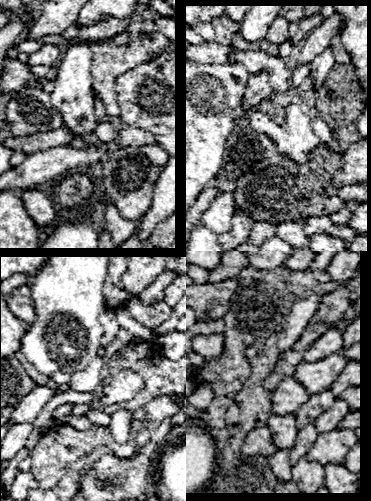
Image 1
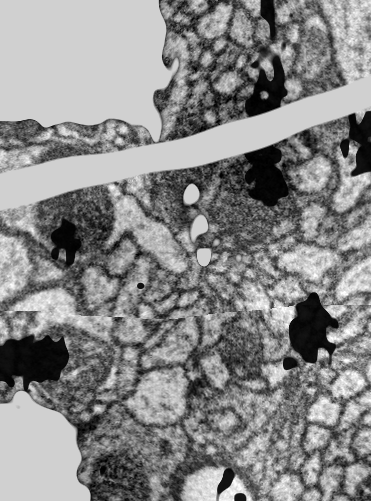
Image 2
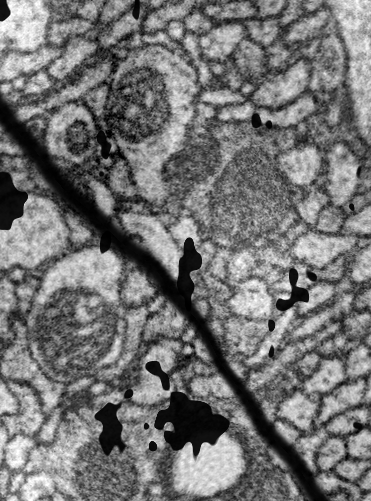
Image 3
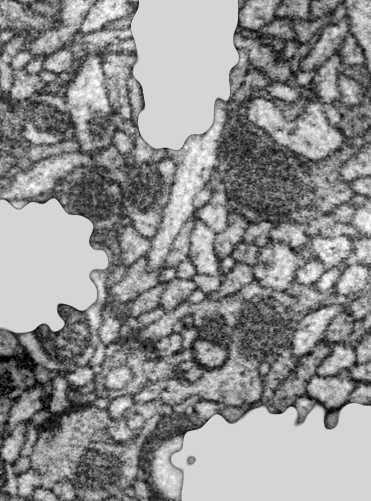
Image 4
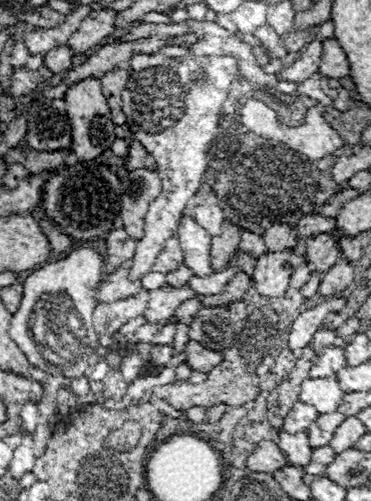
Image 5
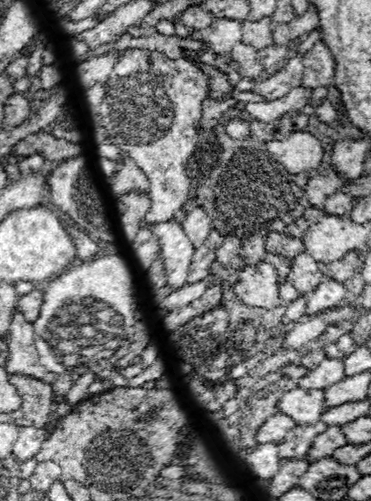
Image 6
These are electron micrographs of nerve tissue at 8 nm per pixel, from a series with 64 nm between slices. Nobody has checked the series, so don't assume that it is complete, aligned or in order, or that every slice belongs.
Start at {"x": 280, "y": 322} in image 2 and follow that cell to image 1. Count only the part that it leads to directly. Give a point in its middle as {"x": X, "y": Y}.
{"x": 267, "y": 253}

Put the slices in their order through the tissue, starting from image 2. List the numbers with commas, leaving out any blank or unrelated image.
2, 3, 6, 5, 4, 1

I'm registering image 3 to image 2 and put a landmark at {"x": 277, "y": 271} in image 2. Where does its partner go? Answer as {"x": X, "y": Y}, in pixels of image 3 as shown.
{"x": 278, "y": 269}

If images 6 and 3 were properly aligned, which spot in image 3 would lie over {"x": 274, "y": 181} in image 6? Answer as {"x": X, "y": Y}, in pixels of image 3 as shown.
{"x": 275, "y": 191}

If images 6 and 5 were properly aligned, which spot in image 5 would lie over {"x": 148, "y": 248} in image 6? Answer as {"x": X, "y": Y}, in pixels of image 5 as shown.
{"x": 159, "y": 231}

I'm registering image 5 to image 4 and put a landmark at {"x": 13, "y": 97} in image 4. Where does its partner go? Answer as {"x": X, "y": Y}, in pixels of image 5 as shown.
{"x": 16, "y": 91}

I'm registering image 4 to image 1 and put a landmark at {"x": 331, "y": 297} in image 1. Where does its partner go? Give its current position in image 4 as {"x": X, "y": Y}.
{"x": 341, "y": 312}

